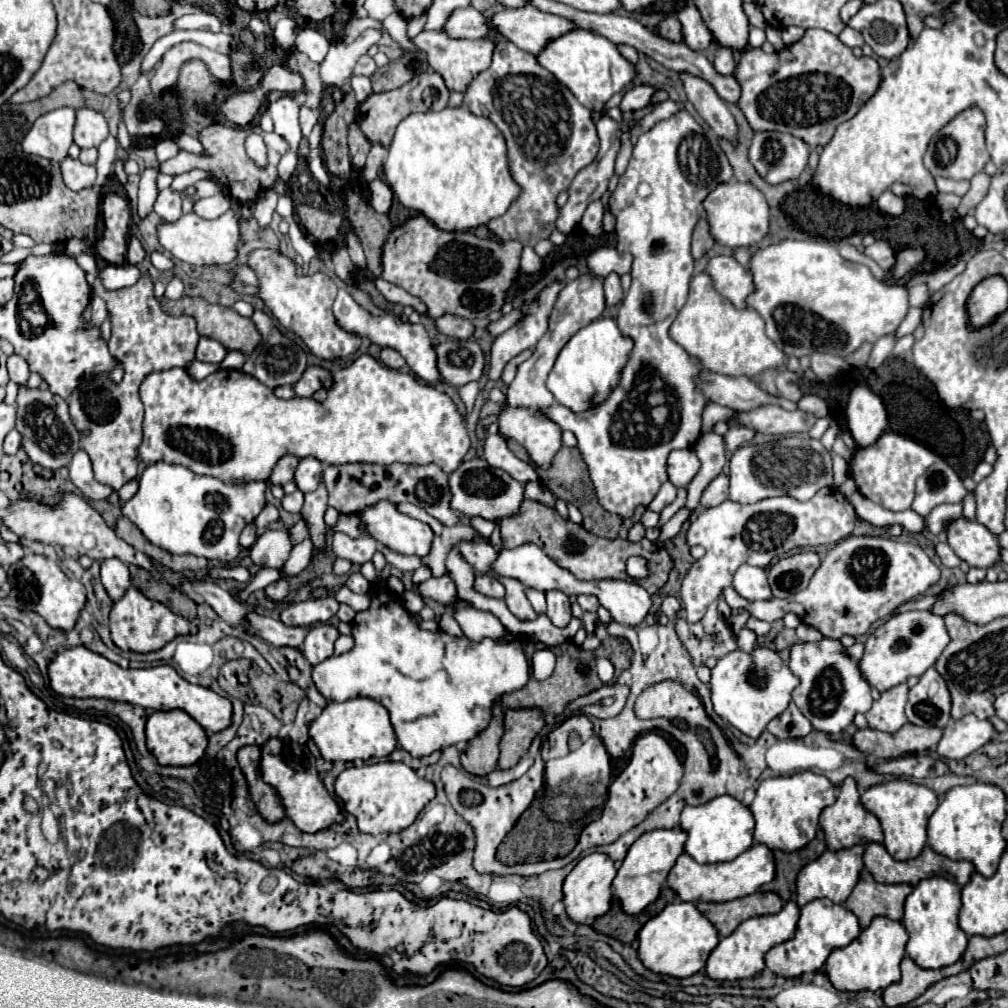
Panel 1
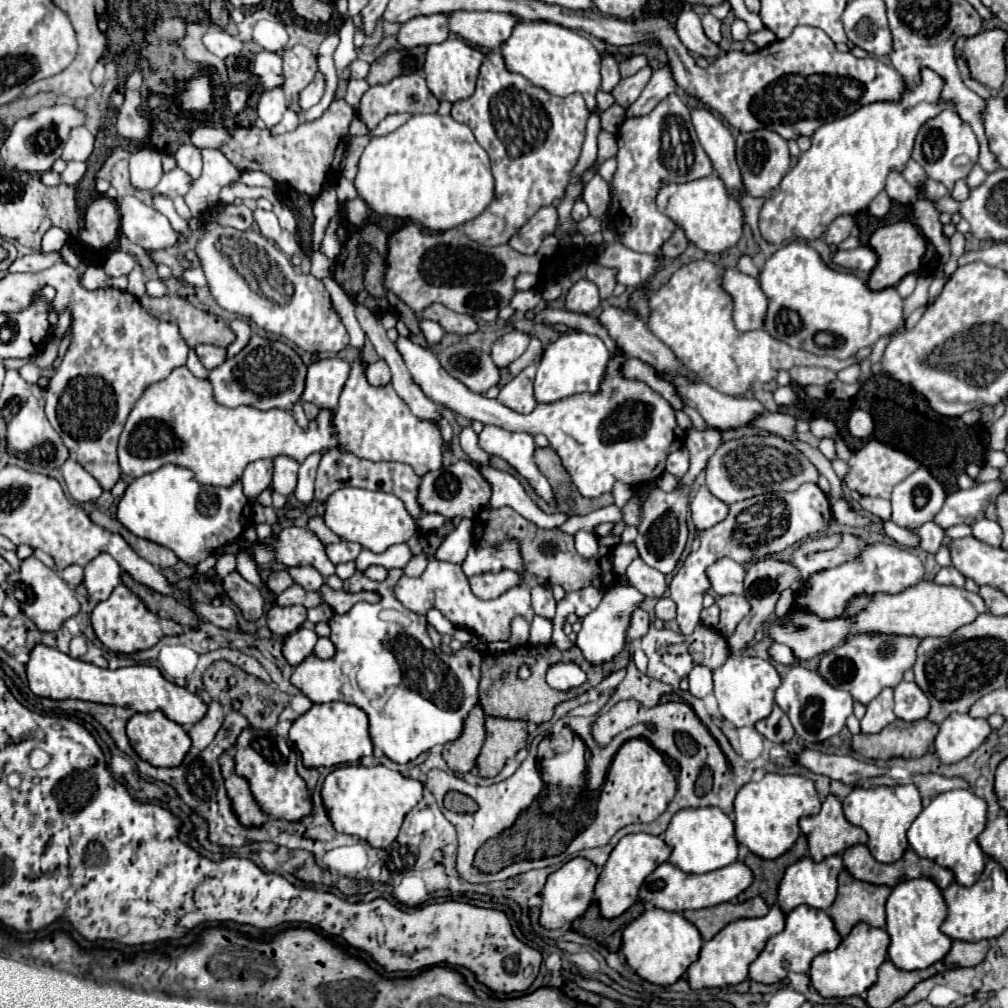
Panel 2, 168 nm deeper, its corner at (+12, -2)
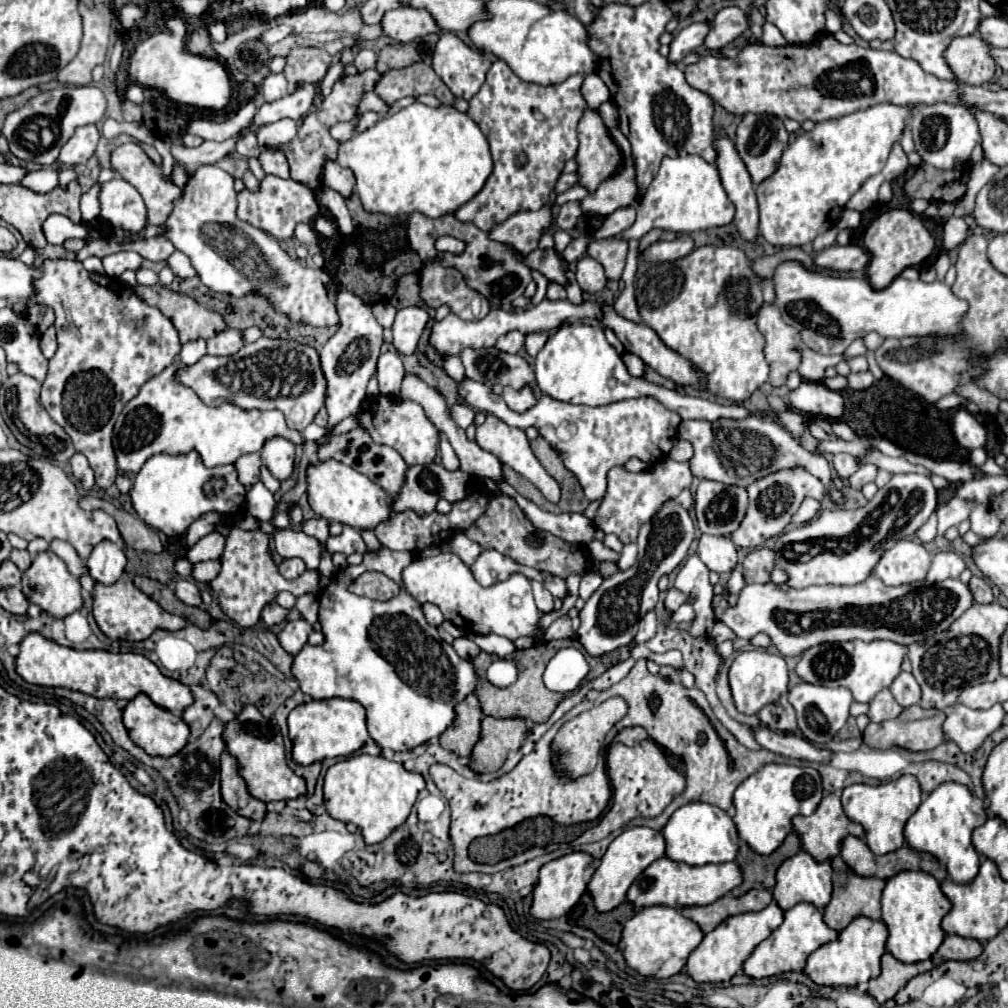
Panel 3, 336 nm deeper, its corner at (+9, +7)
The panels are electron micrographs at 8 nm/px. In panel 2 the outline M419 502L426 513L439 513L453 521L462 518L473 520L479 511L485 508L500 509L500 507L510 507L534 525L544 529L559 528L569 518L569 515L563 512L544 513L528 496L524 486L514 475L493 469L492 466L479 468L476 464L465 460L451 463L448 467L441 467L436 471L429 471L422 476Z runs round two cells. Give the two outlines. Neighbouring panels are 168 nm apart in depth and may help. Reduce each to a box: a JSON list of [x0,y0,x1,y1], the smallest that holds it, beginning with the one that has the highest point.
[[419,460,492,521],[480,466,569,529]]

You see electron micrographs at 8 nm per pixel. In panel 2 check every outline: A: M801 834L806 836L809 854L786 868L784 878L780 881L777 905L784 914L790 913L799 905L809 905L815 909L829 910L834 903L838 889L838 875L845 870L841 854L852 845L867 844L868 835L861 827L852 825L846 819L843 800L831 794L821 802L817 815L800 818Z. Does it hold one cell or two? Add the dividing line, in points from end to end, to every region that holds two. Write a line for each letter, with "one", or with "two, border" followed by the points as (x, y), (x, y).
A: two, border (809, 853), (817, 862), (831, 854), (840, 854)

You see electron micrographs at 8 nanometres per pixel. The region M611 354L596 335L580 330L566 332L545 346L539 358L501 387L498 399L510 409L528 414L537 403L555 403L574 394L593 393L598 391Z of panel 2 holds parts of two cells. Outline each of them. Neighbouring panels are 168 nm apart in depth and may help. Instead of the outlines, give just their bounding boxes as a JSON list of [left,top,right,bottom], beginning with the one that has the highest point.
[[534,330,612,403],[498,358,541,414]]

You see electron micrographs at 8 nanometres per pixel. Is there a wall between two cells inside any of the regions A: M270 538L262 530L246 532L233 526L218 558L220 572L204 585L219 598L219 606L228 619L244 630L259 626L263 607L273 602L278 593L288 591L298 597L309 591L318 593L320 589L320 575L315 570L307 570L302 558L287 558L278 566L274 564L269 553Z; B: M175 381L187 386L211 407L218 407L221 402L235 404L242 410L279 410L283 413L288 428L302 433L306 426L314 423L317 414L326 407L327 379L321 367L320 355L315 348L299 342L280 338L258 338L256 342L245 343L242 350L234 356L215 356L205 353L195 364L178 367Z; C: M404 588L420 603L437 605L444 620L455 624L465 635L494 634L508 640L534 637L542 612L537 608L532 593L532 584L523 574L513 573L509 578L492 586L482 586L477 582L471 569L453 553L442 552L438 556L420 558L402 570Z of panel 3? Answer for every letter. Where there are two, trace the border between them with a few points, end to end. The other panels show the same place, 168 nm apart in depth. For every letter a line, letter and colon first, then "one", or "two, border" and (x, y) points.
A: two, border (277, 566), (278, 570), (287, 579), (296, 578), (306, 570)
B: one
C: one

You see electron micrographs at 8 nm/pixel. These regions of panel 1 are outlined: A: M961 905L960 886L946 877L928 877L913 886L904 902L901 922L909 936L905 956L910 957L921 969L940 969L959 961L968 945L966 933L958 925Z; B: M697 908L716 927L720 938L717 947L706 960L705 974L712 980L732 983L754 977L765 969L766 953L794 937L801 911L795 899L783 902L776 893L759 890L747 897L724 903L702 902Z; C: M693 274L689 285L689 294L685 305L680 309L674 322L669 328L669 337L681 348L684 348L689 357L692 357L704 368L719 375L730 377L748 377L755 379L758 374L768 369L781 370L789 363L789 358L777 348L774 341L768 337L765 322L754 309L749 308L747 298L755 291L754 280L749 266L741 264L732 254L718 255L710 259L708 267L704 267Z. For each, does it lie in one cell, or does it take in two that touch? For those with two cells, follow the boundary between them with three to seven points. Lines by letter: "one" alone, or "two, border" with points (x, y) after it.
A: one
B: two, border (785, 902), (777, 912), (750, 916), (746, 920), (742, 920), (727, 935), (720, 939)
C: two, border (703, 270), (712, 279), (713, 287), (721, 295), (737, 308), (748, 308)

